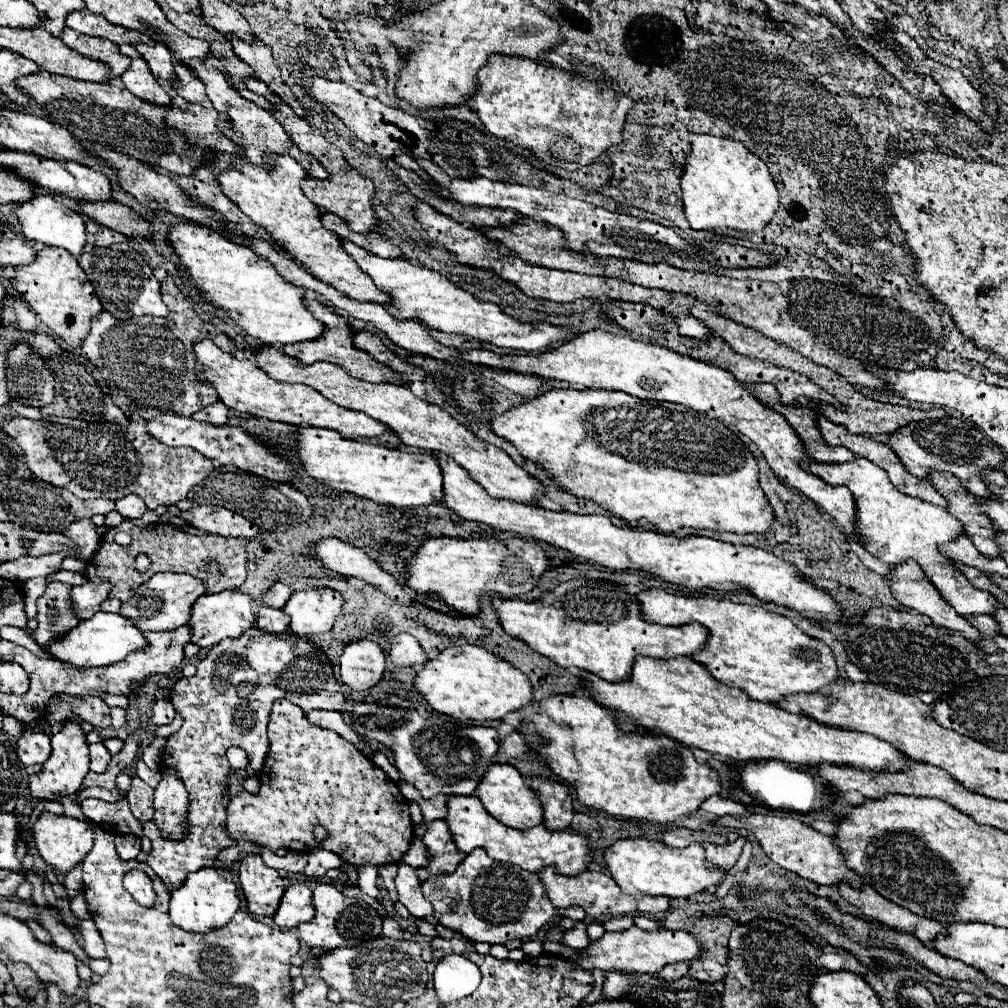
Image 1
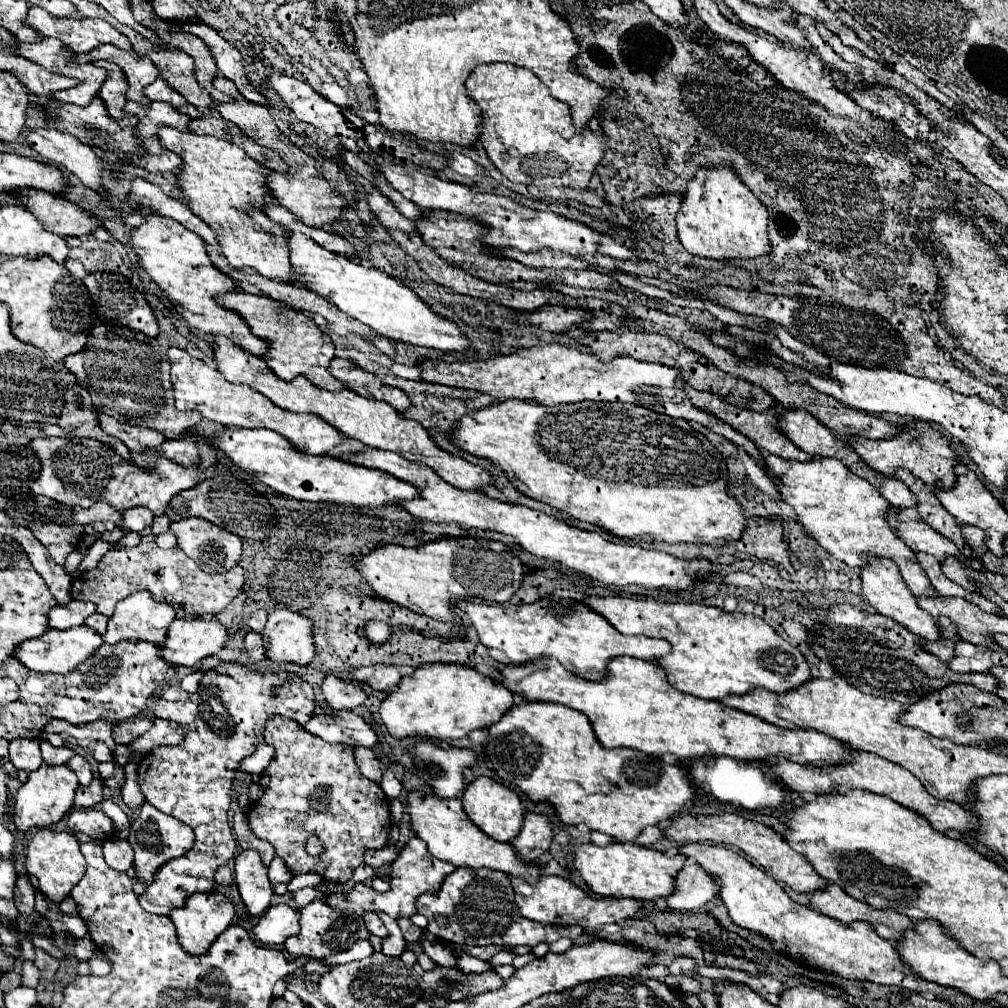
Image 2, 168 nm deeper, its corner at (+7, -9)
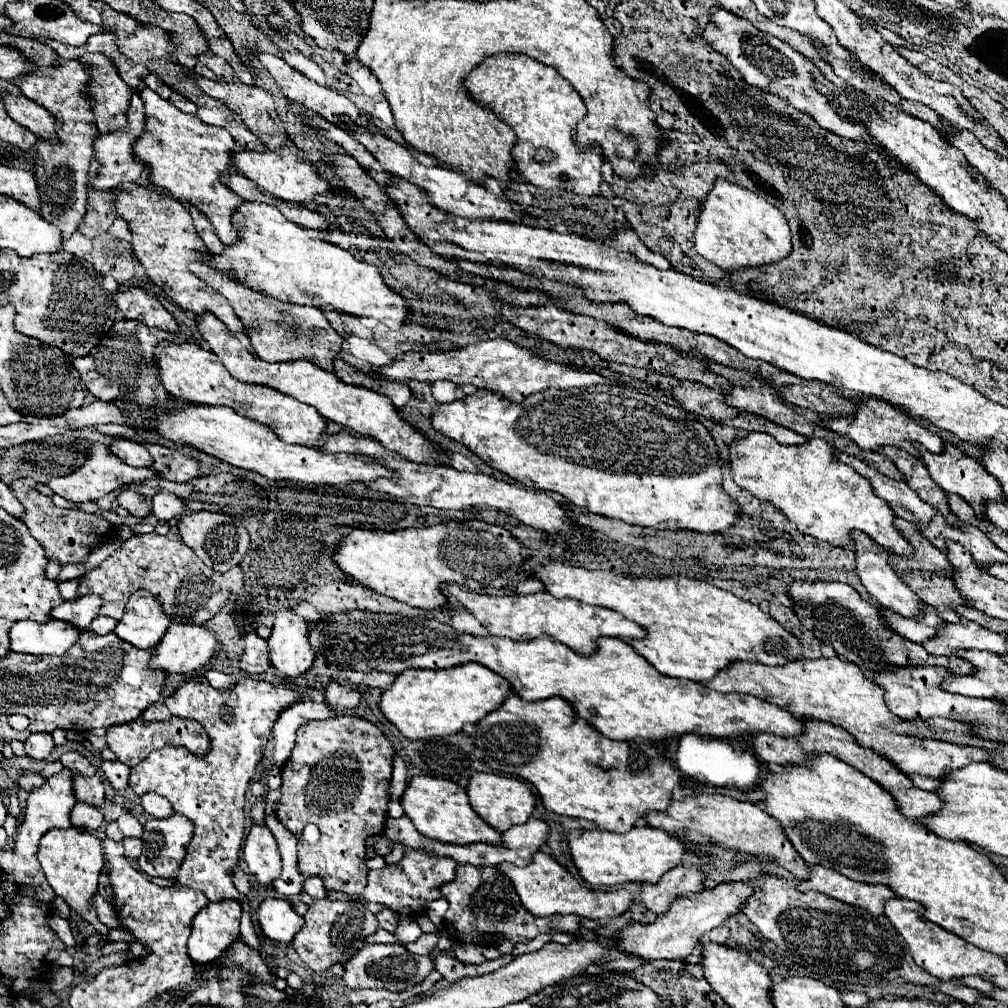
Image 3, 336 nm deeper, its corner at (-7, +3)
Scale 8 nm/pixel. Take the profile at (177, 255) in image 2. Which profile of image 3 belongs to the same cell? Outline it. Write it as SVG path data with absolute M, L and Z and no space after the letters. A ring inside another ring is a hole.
M124 184L114 190L114 204L116 216L128 222L134 258L142 264L152 284L164 290L166 296L182 310L190 310L194 314L204 314L208 310L216 318L220 318L230 330L244 332L244 324L236 318L232 306L226 306L226 298L220 296L216 290L212 290L198 276L192 276L192 272L188 270L188 262L198 260L200 250L206 250L206 246L198 238L188 210L178 200L172 200L166 194L160 194L156 190L138 184Z

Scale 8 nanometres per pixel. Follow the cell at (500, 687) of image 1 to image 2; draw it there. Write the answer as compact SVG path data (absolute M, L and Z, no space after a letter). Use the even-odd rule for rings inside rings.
M424 664L398 682L398 688L380 704L380 718L396 738L424 736L456 740L476 728L488 728L514 706L514 694L500 682L464 664Z

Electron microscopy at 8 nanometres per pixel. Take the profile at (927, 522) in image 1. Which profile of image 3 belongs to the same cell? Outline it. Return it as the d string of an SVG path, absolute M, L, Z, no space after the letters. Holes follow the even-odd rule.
M750 432L748 436L730 442L728 450L730 450L730 468L732 468L734 482L742 490L748 490L752 496L756 496L764 502L770 502L780 512L784 512L786 518L792 524L796 524L796 528L802 534L814 536L832 546L844 546L844 544L852 544L850 530L862 530L864 534L868 534L876 544L884 546L886 550L892 550L900 556L912 554L912 546L908 544L908 540L904 540L900 536L900 532L894 528L896 516L894 516L892 508L886 504L886 500L874 496L870 482L866 478L862 478L850 466L834 460L834 448L828 442L824 442L820 438L810 438L804 444L784 446L784 444L778 444L770 434Z

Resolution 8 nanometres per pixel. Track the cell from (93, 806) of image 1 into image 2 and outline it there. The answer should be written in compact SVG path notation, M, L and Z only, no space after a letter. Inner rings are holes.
M72 810L68 816L72 832L84 832L94 840L106 840L114 834L112 820L100 810Z

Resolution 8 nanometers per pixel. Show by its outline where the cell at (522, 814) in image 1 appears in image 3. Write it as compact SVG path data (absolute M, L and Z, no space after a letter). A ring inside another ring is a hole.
M478 772L468 780L466 794L468 794L472 810L480 818L484 818L484 822L488 826L492 826L498 832L504 832L516 824L524 824L530 818L530 814L534 810L534 802L536 802L536 796L528 788L528 784L524 784L516 778L498 776L498 774L484 774L484 772Z

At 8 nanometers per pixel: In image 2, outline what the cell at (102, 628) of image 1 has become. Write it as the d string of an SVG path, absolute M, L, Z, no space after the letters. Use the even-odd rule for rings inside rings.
M78 626L72 630L48 630L44 632L40 638L32 638L28 642L20 644L20 650L14 654L26 668L36 670L36 672L52 672L52 674L70 674L74 672L82 662L86 662L86 658L90 658L98 646L102 646L104 638L90 630L88 626Z

